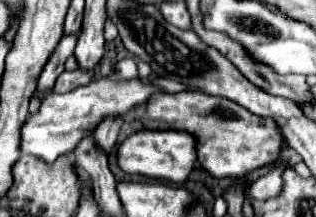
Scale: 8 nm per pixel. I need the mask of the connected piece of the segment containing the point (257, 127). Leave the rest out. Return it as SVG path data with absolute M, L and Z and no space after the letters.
M199 90L177 94L155 92L145 108L147 110L141 116L143 128L191 132L197 140L197 162L215 178L243 178L249 172L275 162L283 144L281 132L271 118L259 118L227 98L209 96Z

